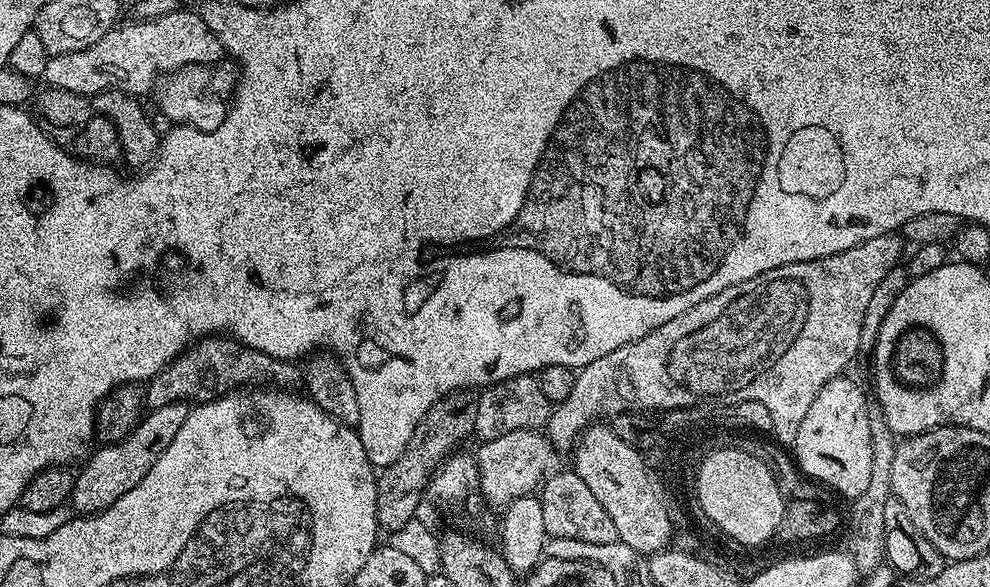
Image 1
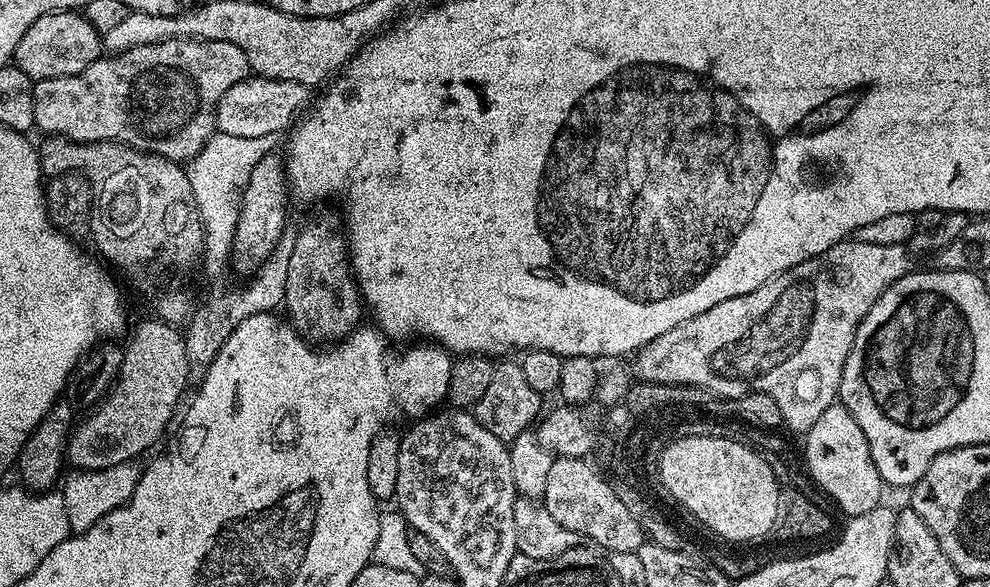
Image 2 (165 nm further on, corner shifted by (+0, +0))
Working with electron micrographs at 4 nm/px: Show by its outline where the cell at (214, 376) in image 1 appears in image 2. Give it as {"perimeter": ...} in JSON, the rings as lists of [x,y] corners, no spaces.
{"perimeter":[[[159,318],[144,320],[132,332],[128,348],[123,349],[124,361],[120,367],[114,390],[91,409],[84,424],[77,423],[68,438],[66,460],[73,469],[98,470],[118,466],[127,460],[135,461],[152,444],[152,436],[160,436],[168,428],[172,415],[181,407],[180,395],[184,392],[184,379],[190,375],[188,355],[184,345],[185,333],[175,324],[166,324]]]}

